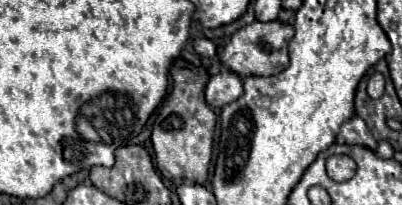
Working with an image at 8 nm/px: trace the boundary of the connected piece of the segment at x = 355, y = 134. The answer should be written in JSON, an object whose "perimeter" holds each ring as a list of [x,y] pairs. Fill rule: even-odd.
{"perimeter":[[[354,116],[346,124],[342,124],[340,134],[344,136],[346,144],[360,144],[360,146],[366,146],[370,150],[376,148],[376,140],[372,138],[366,122],[362,118],[358,118],[358,116]]]}

